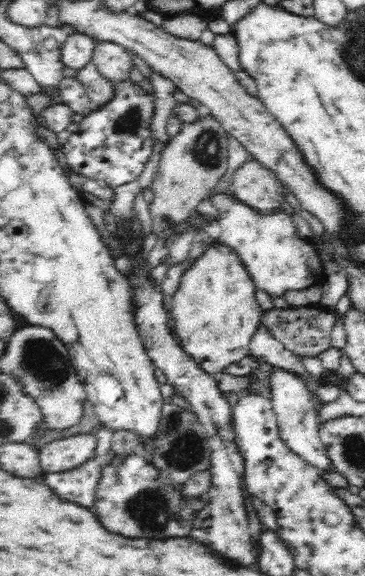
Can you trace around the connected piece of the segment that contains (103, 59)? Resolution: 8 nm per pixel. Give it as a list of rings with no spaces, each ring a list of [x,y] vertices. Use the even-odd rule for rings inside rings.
[[[96,41],[92,62],[108,81],[112,83],[129,79],[133,70],[131,54],[122,46],[108,41]]]

